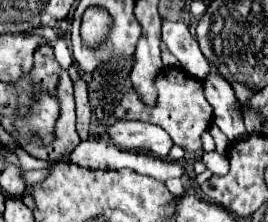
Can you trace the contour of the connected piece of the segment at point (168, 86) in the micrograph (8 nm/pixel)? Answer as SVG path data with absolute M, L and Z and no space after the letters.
M166 67L164 71L160 71L156 75L154 85L156 85L156 91L158 91L158 99L156 99L154 107L144 105L144 101L140 101L140 95L134 89L130 89L122 97L122 101L118 103L118 107L114 111L116 119L140 119L140 121L156 123L172 137L174 145L182 147L186 153L202 151L200 135L212 123L212 105L208 105L204 93L202 93L202 83L188 77L188 73L180 67Z

